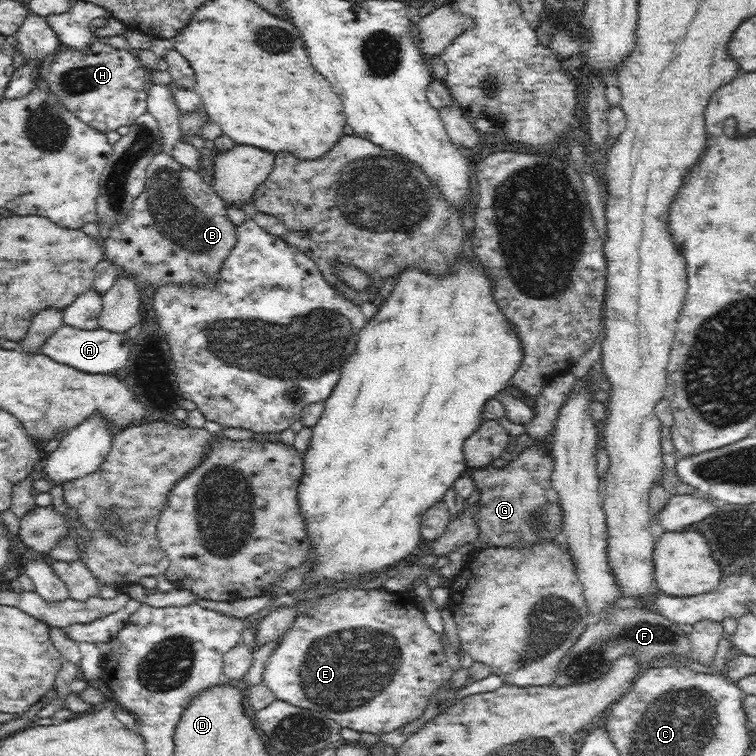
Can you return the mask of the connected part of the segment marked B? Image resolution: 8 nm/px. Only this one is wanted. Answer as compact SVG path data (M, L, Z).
M162 150L148 163L144 192L134 200L128 220L112 224L102 244L105 258L121 272L136 275L148 299L168 283L211 285L236 244L236 230L212 186Z

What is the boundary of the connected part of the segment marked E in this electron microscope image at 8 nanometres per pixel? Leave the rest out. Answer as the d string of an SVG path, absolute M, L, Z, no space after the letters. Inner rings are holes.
M339 590L335 594L323 596L315 603L311 604L309 610L295 618L291 627L279 639L276 649L266 660L263 671L262 683L274 693L274 698L286 701L294 706L308 710L317 710L328 715L332 720L340 724L341 728L352 728L358 732L371 732L372 734L383 735L418 720L428 706L428 698L436 692L438 688L444 686L446 680L450 680L453 670L448 665L448 658L444 655L441 637L436 634L426 623L424 611L415 598L406 594L390 594L386 590Z

